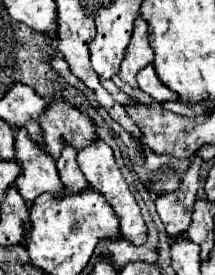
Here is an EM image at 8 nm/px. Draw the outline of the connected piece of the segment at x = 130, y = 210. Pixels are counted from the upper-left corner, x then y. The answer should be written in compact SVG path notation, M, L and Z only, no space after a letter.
M96 139L94 143L90 143L82 151L78 151L78 165L80 165L86 181L90 183L90 187L96 189L98 193L102 193L104 199L112 205L114 213L120 219L120 233L122 233L122 237L128 239L134 245L144 243L146 241L146 225L144 225L144 219L140 215L140 207L134 201L134 195L130 193L130 189L128 189L128 185L126 185L118 165L116 165L116 159L114 159L114 153L112 153L110 145L106 145L102 139Z

